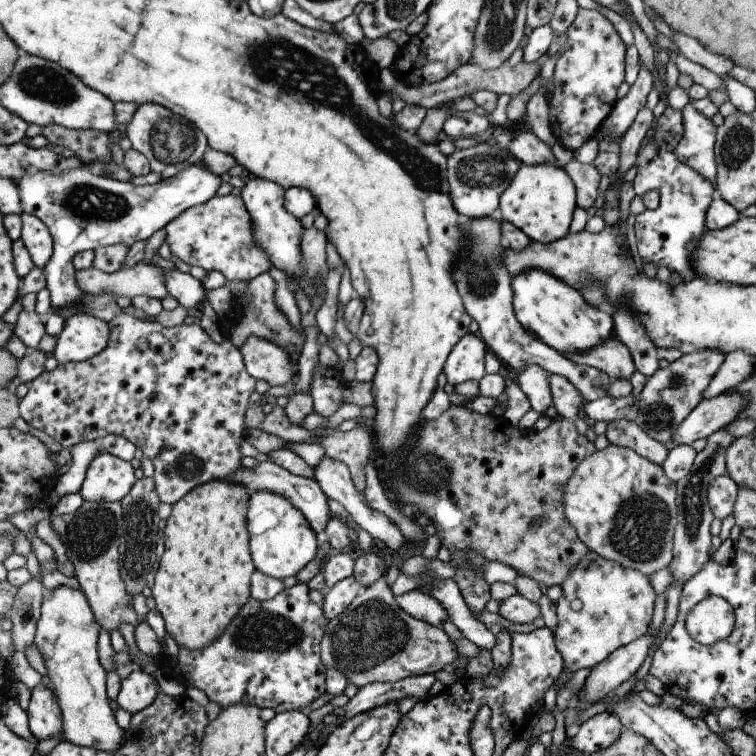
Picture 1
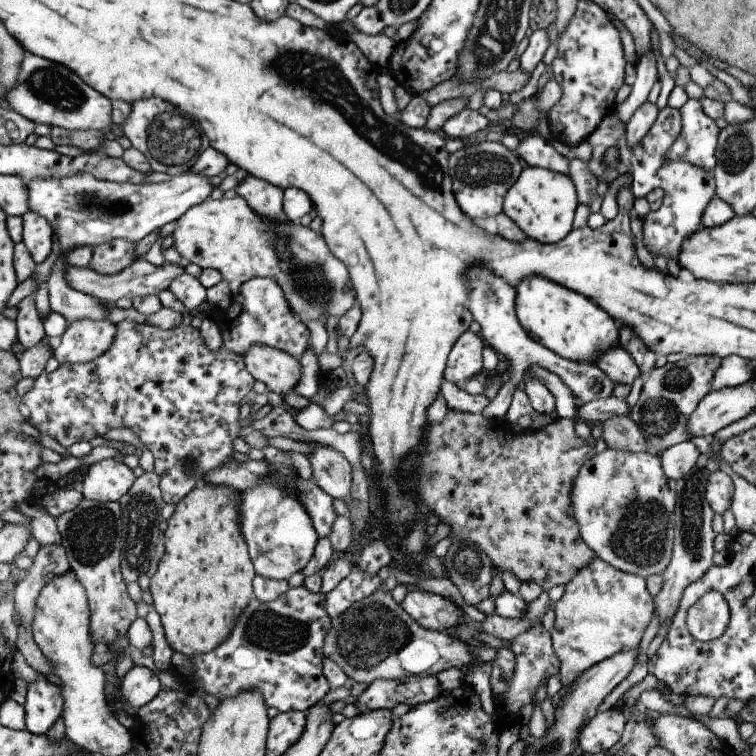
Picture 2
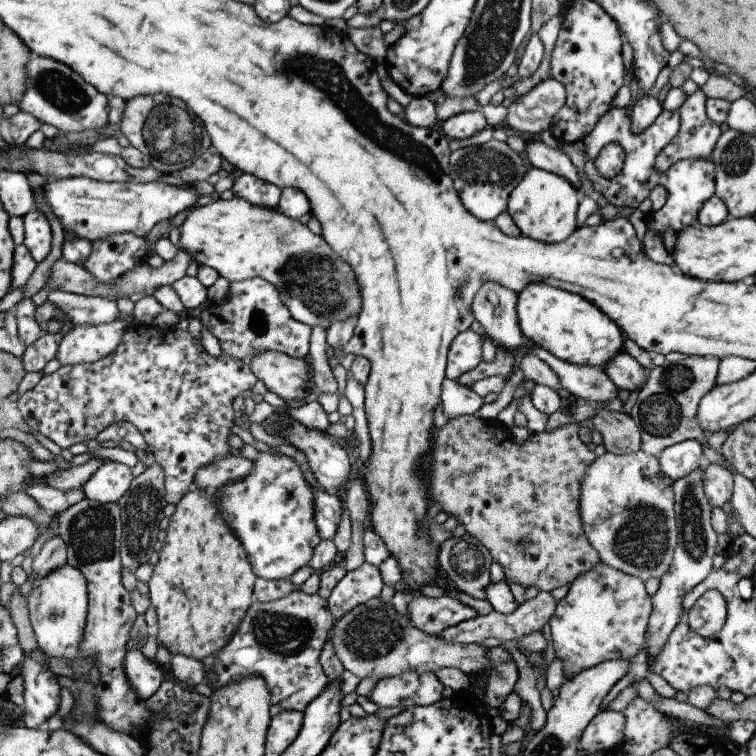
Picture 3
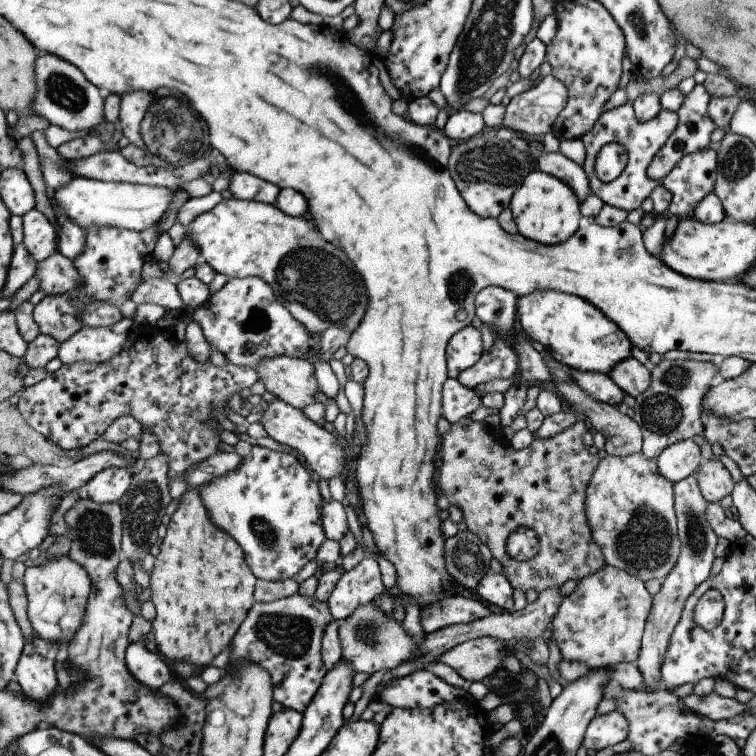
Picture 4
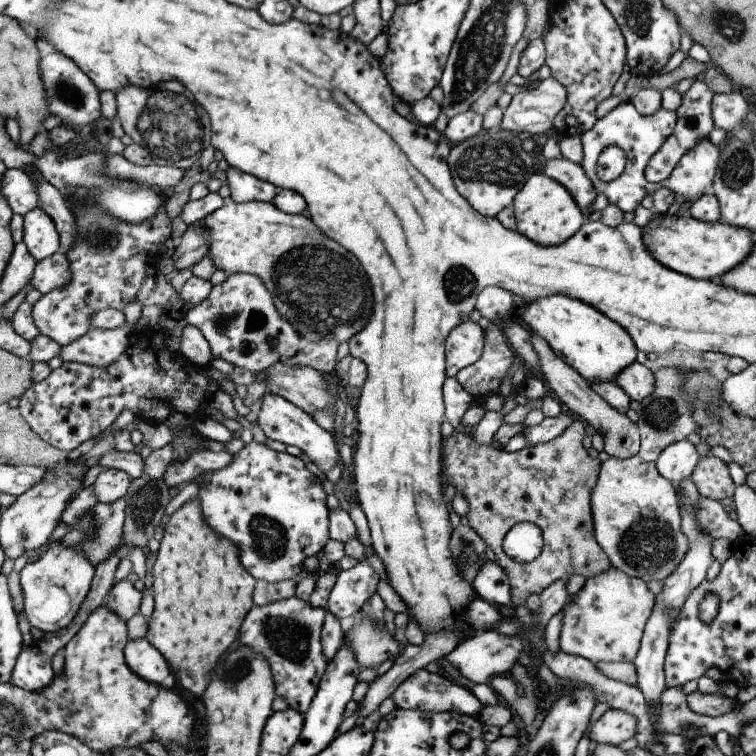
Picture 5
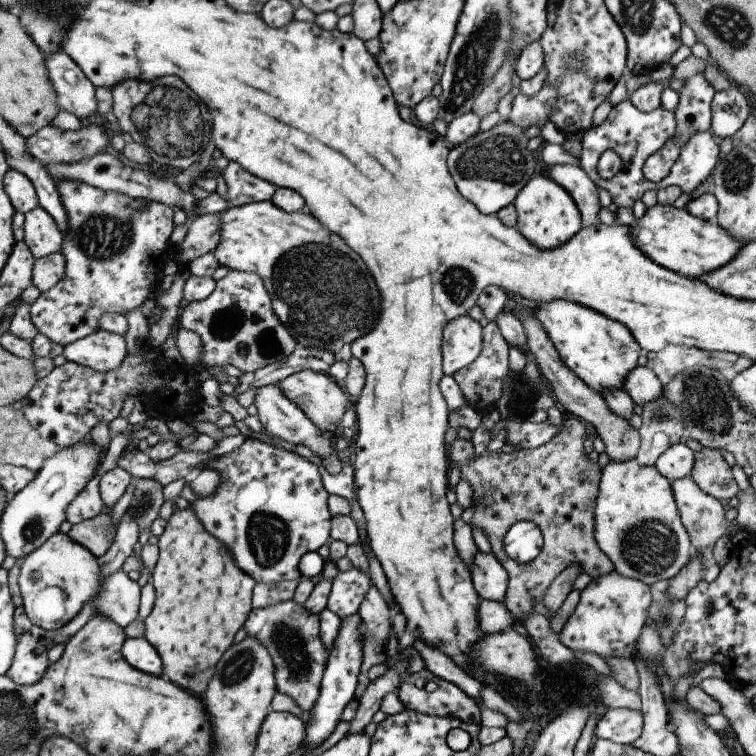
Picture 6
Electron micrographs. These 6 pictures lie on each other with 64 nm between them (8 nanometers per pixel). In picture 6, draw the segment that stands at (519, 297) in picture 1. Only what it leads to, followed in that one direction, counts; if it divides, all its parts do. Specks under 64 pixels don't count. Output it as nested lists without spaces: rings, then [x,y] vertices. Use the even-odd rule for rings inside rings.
[[[552,300],[533,305],[533,309],[536,320],[550,338],[560,359],[580,380],[584,380],[584,384],[600,394],[610,388],[622,389],[626,376],[636,368],[642,354],[640,346],[624,324],[570,300]]]

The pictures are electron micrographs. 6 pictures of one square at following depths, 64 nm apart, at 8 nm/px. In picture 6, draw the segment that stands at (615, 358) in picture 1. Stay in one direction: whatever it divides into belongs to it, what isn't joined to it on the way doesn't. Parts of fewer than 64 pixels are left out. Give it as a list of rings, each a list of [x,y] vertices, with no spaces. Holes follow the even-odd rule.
[[[638,365],[626,376],[622,389],[632,398],[637,409],[660,398],[663,392],[658,376],[650,368]]]

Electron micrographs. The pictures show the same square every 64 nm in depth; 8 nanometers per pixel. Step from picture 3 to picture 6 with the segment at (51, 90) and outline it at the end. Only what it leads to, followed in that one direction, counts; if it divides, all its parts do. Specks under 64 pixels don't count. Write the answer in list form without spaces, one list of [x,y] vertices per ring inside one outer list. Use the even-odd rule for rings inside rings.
[[[68,54],[46,56],[44,66],[56,92],[58,110],[76,114],[82,122],[98,112],[94,84]]]

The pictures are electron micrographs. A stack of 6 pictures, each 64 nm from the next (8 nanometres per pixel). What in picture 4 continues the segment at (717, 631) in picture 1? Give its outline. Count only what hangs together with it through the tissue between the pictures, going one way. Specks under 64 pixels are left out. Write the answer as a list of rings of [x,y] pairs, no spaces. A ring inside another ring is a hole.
[[[715,589],[705,591],[694,604],[693,618],[698,628],[710,632],[724,618],[725,603],[722,594]]]

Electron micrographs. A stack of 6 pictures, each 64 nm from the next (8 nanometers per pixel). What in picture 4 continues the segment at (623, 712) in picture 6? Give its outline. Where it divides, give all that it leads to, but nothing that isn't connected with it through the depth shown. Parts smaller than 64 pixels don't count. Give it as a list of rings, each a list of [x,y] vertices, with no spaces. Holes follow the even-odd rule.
[[[617,709],[609,714],[598,715],[590,722],[582,746],[590,753],[614,746],[626,740],[628,728],[628,720]]]

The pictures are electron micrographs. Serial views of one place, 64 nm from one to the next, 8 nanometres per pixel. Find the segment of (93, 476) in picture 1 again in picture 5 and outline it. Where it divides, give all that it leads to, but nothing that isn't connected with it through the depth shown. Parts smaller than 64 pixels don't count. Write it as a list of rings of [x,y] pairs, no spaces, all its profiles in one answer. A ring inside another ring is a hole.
[[[103,469],[93,484],[94,494],[99,503],[111,504],[128,493],[131,482],[132,479],[126,472]]]

